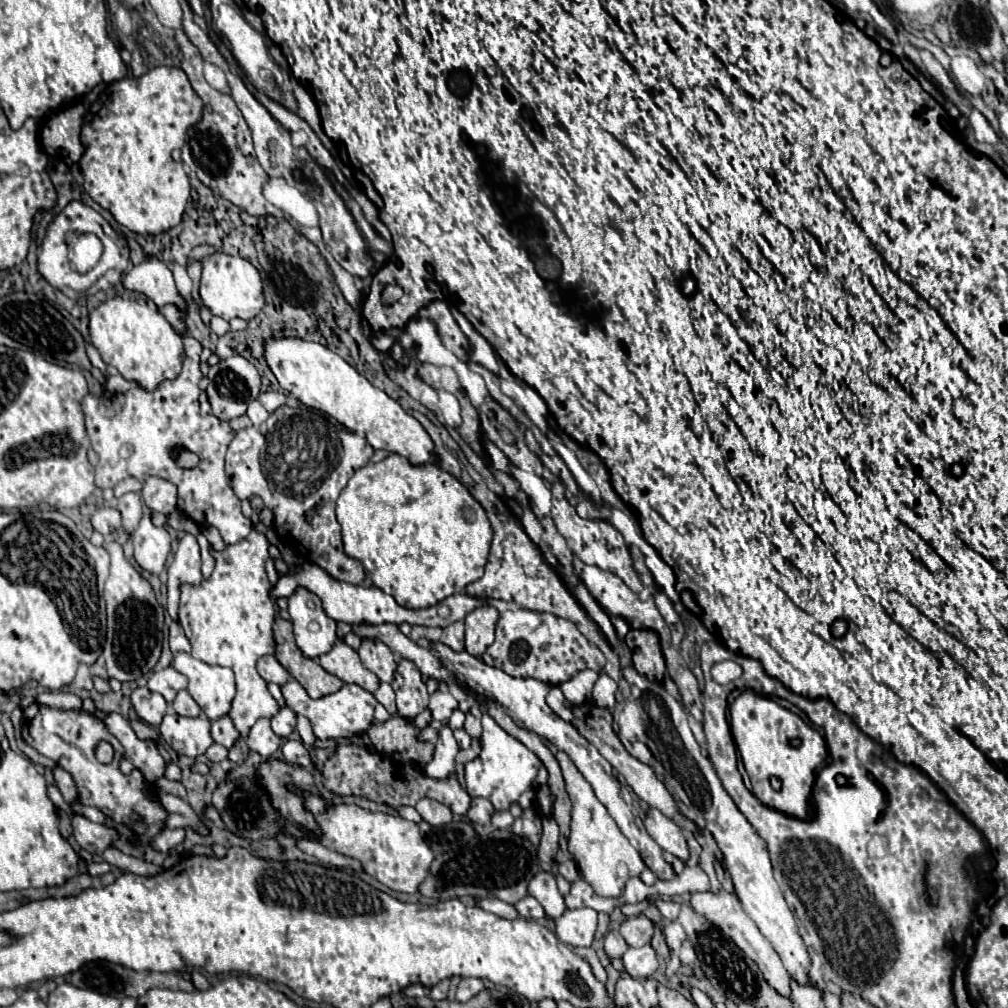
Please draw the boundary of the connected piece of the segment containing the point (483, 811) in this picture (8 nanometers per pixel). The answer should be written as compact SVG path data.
M477 797L471 801L471 809L467 813L467 817L471 819L471 823L475 825L487 825L491 821L491 815L495 813L491 801L483 799L483 797Z

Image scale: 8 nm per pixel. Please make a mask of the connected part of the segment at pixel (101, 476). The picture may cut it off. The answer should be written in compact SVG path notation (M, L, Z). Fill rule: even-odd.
M185 337L183 345L185 345L185 363L183 363L181 375L175 381L161 383L153 393L147 393L141 387L135 387L135 389L129 389L127 393L109 395L109 397L107 397L107 393L103 393L101 397L93 397L89 393L81 401L81 409L85 415L85 429L91 439L91 447L99 455L99 463L95 467L95 485L99 489L115 487L119 481L127 479L129 475L135 477L137 481L145 481L151 475L163 477L179 489L179 501L183 505L183 513L187 513L195 523L201 523L201 527L205 527L205 525L217 527L223 541L227 545L233 545L233 543L243 541L243 537L247 537L247 533L251 533L251 529L253 529L251 519L247 519L241 513L241 501L235 497L233 489L229 487L227 475L223 471L225 453L227 453L229 443L235 437L235 431L231 429L231 425L227 421L221 421L213 415L199 415L199 385L197 383L203 377L201 367L199 367L199 363L201 363L199 355L201 355L203 347L199 341L195 341L191 337ZM183 451L195 453L199 457L199 465L195 465L191 469L179 465L179 455Z

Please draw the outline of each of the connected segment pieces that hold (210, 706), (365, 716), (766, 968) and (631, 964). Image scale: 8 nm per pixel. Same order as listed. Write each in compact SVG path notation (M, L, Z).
M175 653L173 667L187 675L187 691L209 719L219 719L229 713L231 701L235 697L235 681L231 669L207 665L189 653Z
M289 679L287 685L281 685L281 693L285 697L285 705L293 709L297 715L305 715L311 721L313 733L317 739L343 739L343 737L353 737L357 733L363 733L369 729L373 723L373 709L377 705L375 697L361 689L359 685L343 685L337 693L325 695L321 699L311 699L307 691L295 681Z
M719 889L717 893L713 893L713 891L703 891L703 893L697 891L697 893L691 893L689 903L691 903L691 907L693 907L695 913L699 913L701 917L705 917L705 919L711 921L713 925L717 925L723 933L727 933L727 937L731 937L731 939L735 941L735 945L737 945L747 957L751 957L751 959L759 965L759 969L763 971L767 983L769 983L775 991L779 991L781 995L787 995L787 997L789 997L789 993L791 993L791 989L789 989L789 973L785 971L785 967L783 967L779 955L775 953L773 945L759 933L755 921L751 921L751 917L747 917L747 913L743 911L743 907L739 905L739 899L737 899L733 893L727 893L725 889Z
M651 945L629 947L623 955L623 963L625 963L625 971L631 977L649 977L659 967Z

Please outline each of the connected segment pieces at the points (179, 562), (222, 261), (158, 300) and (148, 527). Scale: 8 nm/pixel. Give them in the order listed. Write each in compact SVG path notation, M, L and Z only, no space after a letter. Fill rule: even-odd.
M185 535L179 541L179 549L175 553L175 559L169 567L169 581L167 581L167 611L171 619L177 621L177 609L179 609L179 585L199 585L201 579L201 557L199 557L199 545L193 535Z
M213 253L203 261L199 295L201 295L203 307L207 307L213 315L225 321L231 321L235 317L249 321L263 309L263 303L265 303L259 271L247 259L233 257L227 253Z
M147 259L139 265L135 265L125 277L123 287L129 291L145 293L149 299L155 301L155 305L167 305L175 303L179 309L183 309L183 299L173 285L173 275L165 267L165 263L157 259Z
M143 515L131 541L135 545L135 561L139 567L153 575L159 575L171 551L171 537L165 527L155 527L151 523L151 517Z

